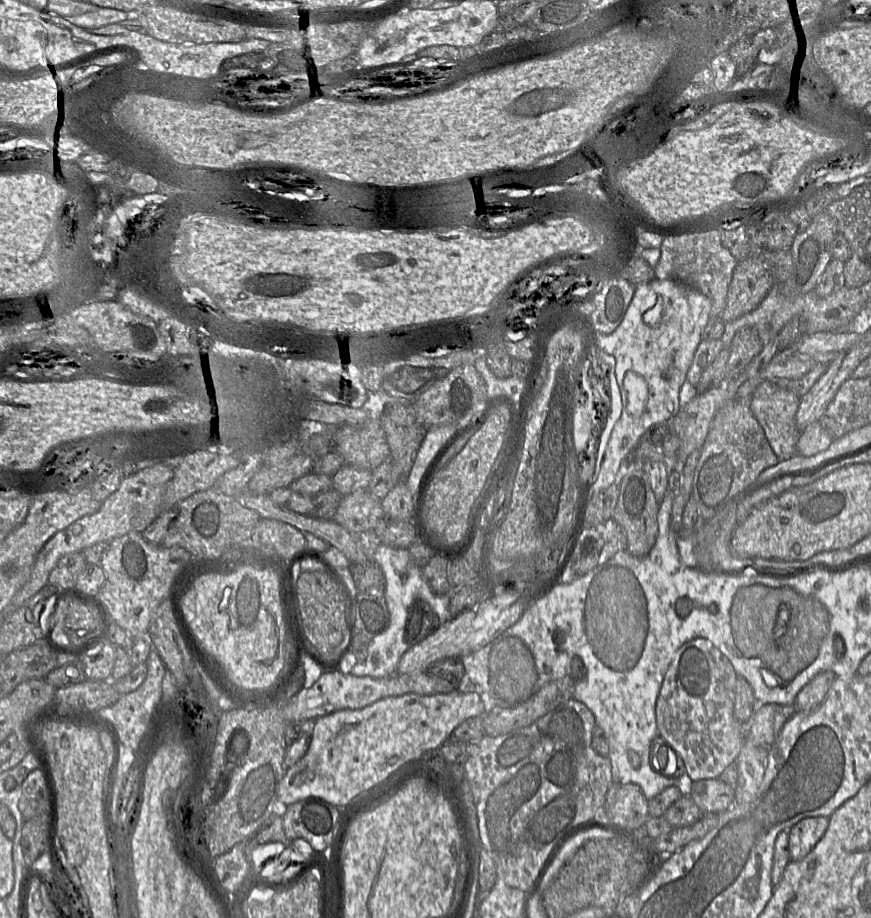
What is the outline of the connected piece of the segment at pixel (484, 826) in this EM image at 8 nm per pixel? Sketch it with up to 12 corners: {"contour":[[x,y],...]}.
{"contour":[[570,699],[467,743],[497,879],[527,890],[554,844],[601,819],[595,717]]}

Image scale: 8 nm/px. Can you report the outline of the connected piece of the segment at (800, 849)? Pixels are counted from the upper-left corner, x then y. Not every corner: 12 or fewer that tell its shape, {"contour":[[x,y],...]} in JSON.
{"contour":[[825,816],[789,830],[790,861],[805,857],[823,837]]}

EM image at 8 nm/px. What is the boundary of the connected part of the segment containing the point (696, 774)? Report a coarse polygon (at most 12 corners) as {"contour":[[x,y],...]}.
{"contour":[[683,643],[655,707],[692,781],[741,750],[729,659]]}

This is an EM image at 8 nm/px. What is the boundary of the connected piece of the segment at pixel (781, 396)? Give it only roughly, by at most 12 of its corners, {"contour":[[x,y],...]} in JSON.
{"contour":[[762,381],[751,411],[780,461],[797,454],[799,396]]}

